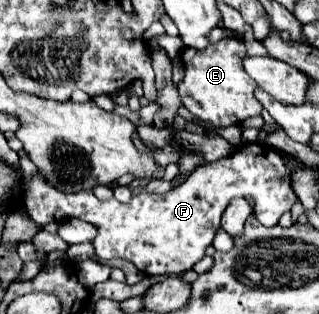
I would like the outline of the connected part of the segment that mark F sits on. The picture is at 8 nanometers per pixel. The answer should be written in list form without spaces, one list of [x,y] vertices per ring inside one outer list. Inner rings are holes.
[[[241,144],[225,158],[199,166],[181,186],[167,194],[135,192],[131,204],[121,204],[115,198],[101,202],[91,190],[79,194],[59,192],[43,182],[37,174],[31,190],[25,194],[25,206],[29,216],[39,224],[61,222],[65,216],[81,218],[99,228],[93,242],[97,256],[115,256],[133,262],[143,274],[169,274],[191,270],[205,250],[213,244],[217,230],[221,228],[221,216],[229,202],[239,196],[255,198],[255,214],[263,226],[275,226],[283,212],[299,200],[293,186],[293,168],[301,164],[295,156],[283,156],[281,152],[261,144]]]

